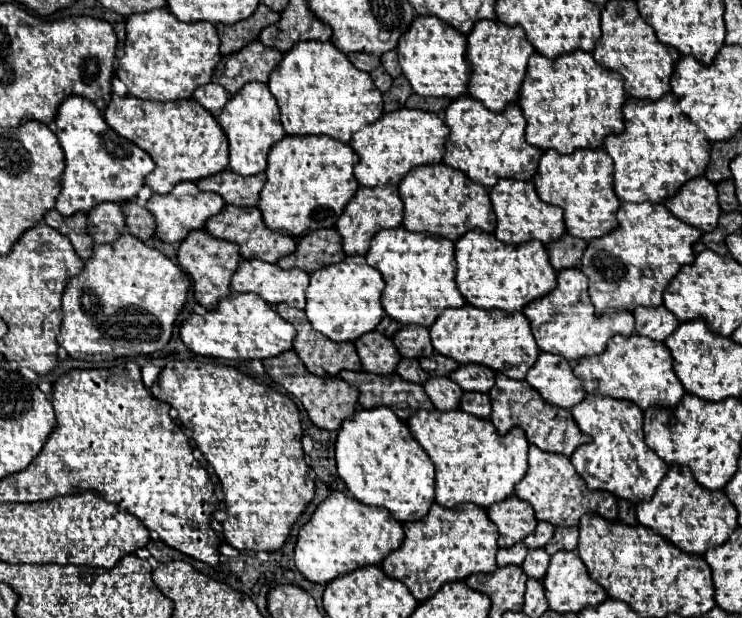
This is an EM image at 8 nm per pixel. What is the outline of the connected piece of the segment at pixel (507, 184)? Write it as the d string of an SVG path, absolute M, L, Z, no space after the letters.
M502 180L490 188L490 200L496 212L496 230L494 236L506 244L520 244L528 240L540 240L544 244L554 242L564 232L562 208L542 202L530 180Z

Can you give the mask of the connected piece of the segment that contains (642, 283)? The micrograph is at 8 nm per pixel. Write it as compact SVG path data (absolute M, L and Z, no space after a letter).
M640 202L620 204L616 214L618 226L596 240L588 242L582 254L580 270L590 280L590 300L598 312L618 308L632 312L636 306L660 306L662 292L678 270L694 260L692 244L700 238L700 230L674 218L664 204Z

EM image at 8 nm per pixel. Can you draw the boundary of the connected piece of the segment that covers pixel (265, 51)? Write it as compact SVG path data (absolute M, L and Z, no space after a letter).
M258 40L250 42L248 46L244 46L244 50L236 52L234 56L238 56L238 60L242 64L238 78L226 78L220 72L220 68L212 74L212 82L224 86L224 90L228 94L236 94L246 82L268 82L270 72L282 60L282 52L278 52L274 48L266 48Z

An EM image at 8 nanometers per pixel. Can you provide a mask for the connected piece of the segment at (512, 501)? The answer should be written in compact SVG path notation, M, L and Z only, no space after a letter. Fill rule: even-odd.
M510 496L506 498L506 502L498 502L490 506L488 516L498 526L500 548L508 548L524 540L528 534L534 532L538 524L534 516L534 508L528 502L522 502L518 496Z

